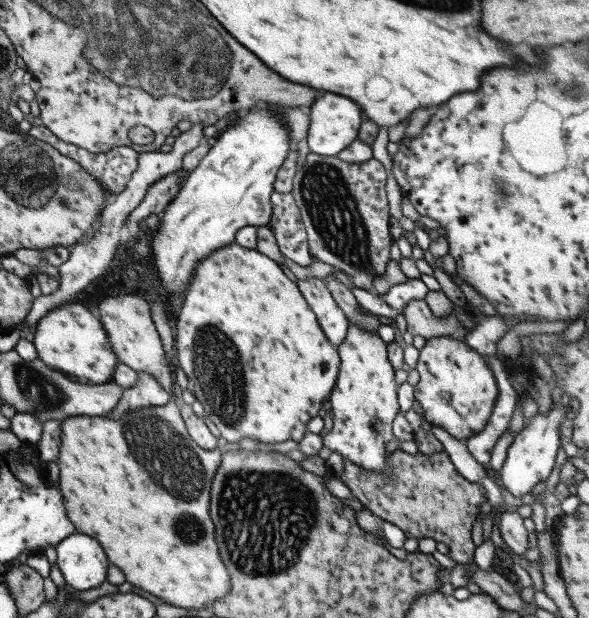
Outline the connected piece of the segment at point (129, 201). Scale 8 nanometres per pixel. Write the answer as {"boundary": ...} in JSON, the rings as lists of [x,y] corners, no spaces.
{"boundary":[[[192,125],[186,133],[182,133],[182,135],[176,137],[176,139],[172,139],[172,141],[170,141],[172,147],[170,147],[168,153],[162,153],[162,151],[158,151],[158,149],[156,149],[154,153],[152,153],[150,149],[138,149],[138,153],[140,153],[140,157],[138,157],[138,167],[136,167],[136,171],[132,173],[130,181],[126,183],[124,191],[120,191],[118,195],[114,195],[114,197],[112,197],[112,203],[108,203],[108,205],[102,209],[102,213],[100,213],[100,217],[98,217],[98,221],[96,221],[94,231],[88,233],[88,235],[84,235],[76,245],[70,247],[70,257],[68,257],[68,261],[64,261],[64,263],[58,267],[58,275],[60,275],[60,277],[58,277],[58,289],[56,289],[54,293],[50,293],[50,295],[40,295],[40,297],[34,299],[28,315],[24,317],[24,323],[22,323],[22,329],[20,329],[20,339],[24,339],[24,337],[30,333],[30,327],[34,327],[40,319],[44,319],[44,315],[48,315],[48,313],[52,313],[52,311],[68,305],[84,287],[90,285],[90,281],[94,281],[96,277],[104,275],[104,271],[108,271],[110,261],[114,259],[116,251],[118,251],[120,245],[124,243],[124,225],[126,225],[128,215],[142,203],[142,199],[144,199],[144,195],[146,195],[146,191],[148,191],[150,185],[154,185],[156,181],[162,181],[166,175],[176,173],[176,171],[182,169],[182,157],[184,157],[188,151],[192,151],[196,145],[202,143],[202,135],[200,135],[200,133],[202,133],[202,127],[204,127],[204,125]]]}

